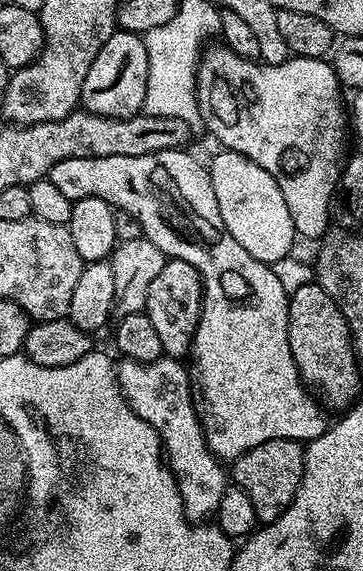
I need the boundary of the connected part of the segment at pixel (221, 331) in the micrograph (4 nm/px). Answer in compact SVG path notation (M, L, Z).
M177 148L160 150L156 154L140 154L139 156L64 158L64 162L56 162L56 166L52 166L48 179L72 201L95 196L96 198L104 198L104 202L108 202L119 212L132 214L132 218L136 218L136 222L140 222L142 235L156 246L160 246L160 250L167 258L183 260L198 268L198 272L202 276L202 309L200 310L200 318L196 326L192 349L192 357L194 356L192 384L196 389L198 421L202 424L202 433L208 444L208 450L213 456L217 456L223 462L233 462L248 450L252 450L252 446L260 446L260 442L268 442L269 440L309 442L320 438L320 434L326 432L328 419L326 420L325 414L327 415L327 413L324 411L323 405L313 395L310 397L306 393L309 392L307 385L302 383L302 376L299 375L296 362L292 358L292 346L288 342L288 306L290 305L290 297L287 290L280 284L279 279L276 278L271 265L252 258L252 254L248 254L248 250L244 250L244 246L240 246L240 242L236 242L236 238L232 238L232 234L228 234L228 230L224 226L224 218L220 218L220 206L216 206L216 190L212 190L210 174L205 163L201 164L196 157L189 156L186 150L179 150Z

